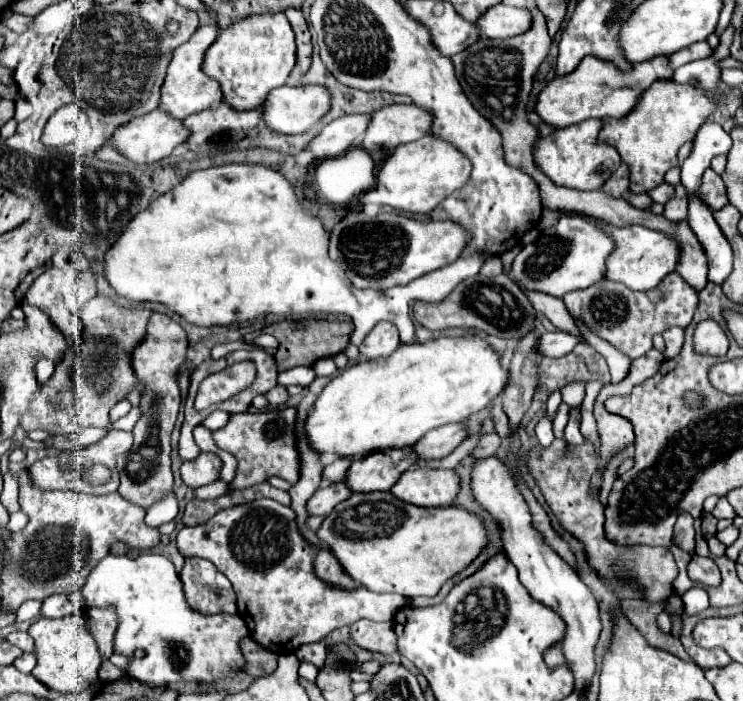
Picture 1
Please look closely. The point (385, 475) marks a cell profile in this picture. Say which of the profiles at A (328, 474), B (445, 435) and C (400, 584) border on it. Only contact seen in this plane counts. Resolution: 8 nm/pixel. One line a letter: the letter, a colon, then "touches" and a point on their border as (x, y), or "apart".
A: touches (346, 470)
B: touches (414, 452)
C: touches (370, 492)

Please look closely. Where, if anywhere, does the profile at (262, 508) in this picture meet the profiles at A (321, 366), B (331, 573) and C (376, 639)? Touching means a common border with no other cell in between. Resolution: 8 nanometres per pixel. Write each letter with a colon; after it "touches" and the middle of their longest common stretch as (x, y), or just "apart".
A: apart
B: touches (328, 583)
C: touches (371, 619)

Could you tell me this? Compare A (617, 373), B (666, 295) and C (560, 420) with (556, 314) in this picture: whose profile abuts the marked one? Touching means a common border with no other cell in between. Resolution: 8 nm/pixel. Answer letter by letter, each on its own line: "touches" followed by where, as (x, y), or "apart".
A: touches (581, 331)
B: touches (567, 309)
C: apart

